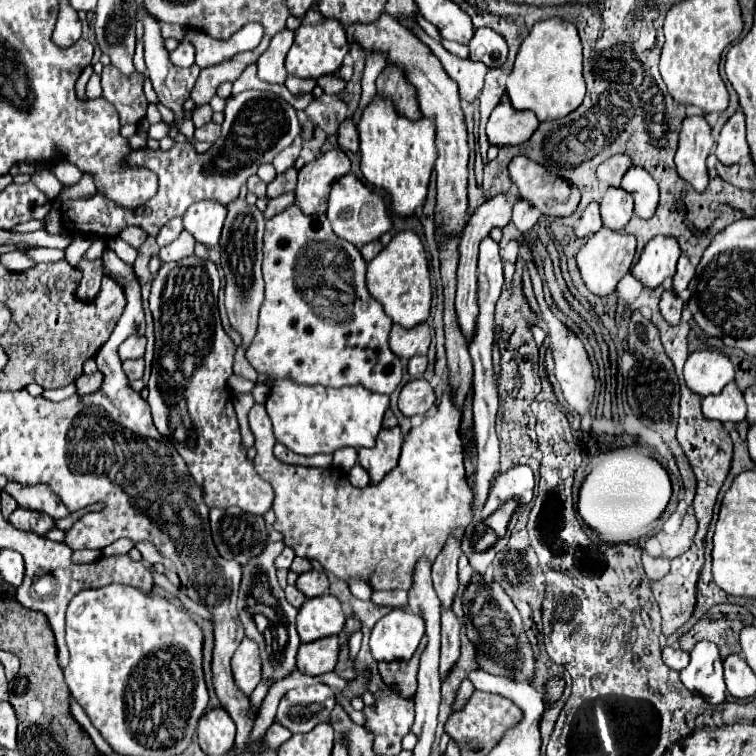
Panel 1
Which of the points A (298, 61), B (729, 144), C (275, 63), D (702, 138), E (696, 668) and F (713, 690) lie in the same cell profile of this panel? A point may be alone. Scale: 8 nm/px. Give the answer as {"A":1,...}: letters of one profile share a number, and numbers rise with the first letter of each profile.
{"A":1,"B":2,"C":3,"D":4,"E":5,"F":5}

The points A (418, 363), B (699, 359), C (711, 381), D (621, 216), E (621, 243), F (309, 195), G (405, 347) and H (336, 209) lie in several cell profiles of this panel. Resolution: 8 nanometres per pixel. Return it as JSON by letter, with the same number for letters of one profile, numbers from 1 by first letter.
{"A":1,"B":2,"C":2,"D":3,"E":4,"F":5,"G":6,"H":7}

